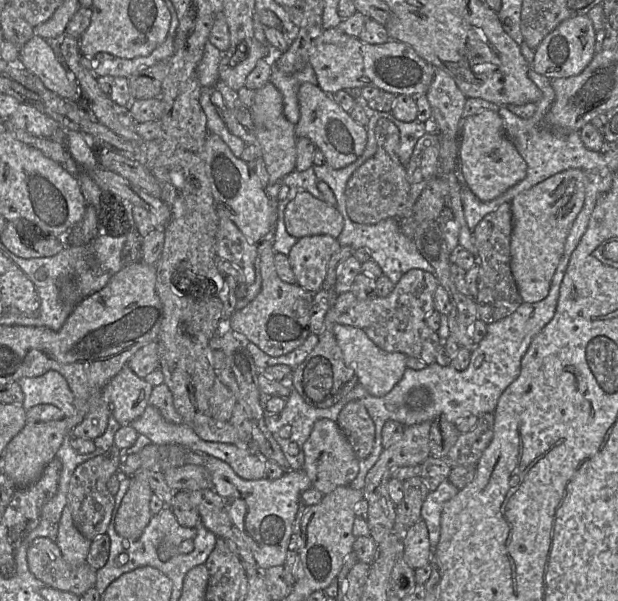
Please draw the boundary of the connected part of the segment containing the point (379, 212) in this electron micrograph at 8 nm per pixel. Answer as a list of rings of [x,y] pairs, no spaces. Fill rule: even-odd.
[[[381,118],[377,121],[374,133],[376,152],[354,171],[346,184],[347,214],[352,221],[361,224],[376,224],[389,217],[412,217],[415,203],[410,197],[406,167],[398,157],[399,130],[390,120]]]

